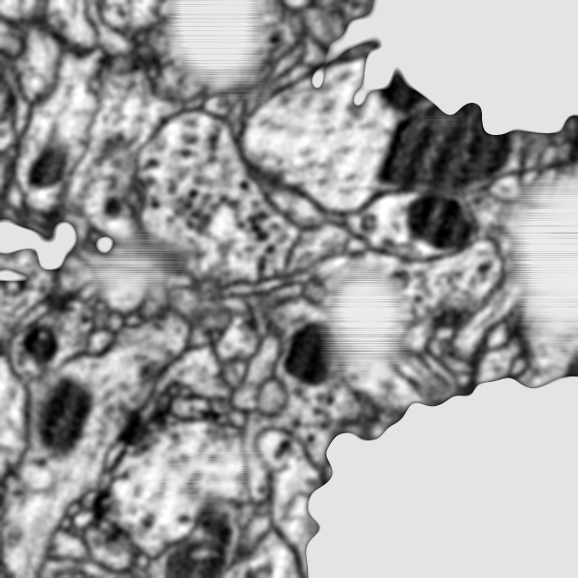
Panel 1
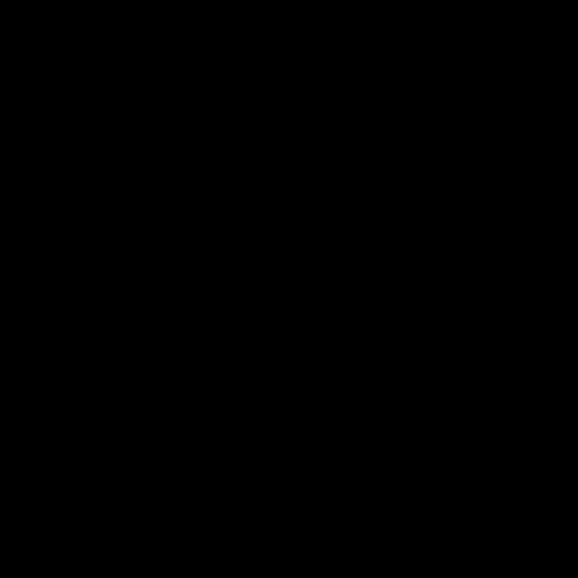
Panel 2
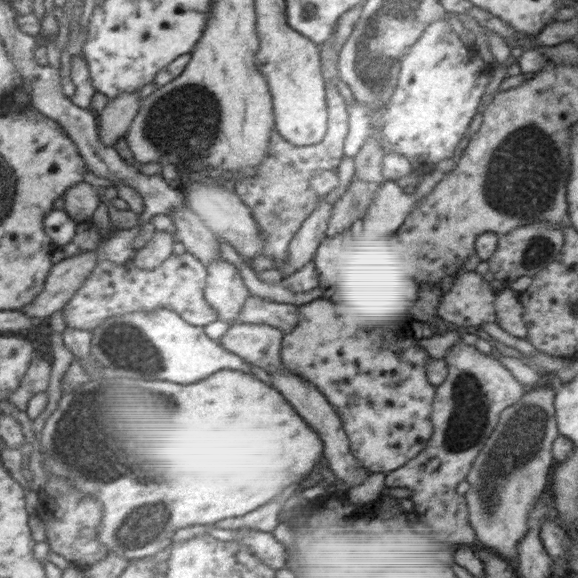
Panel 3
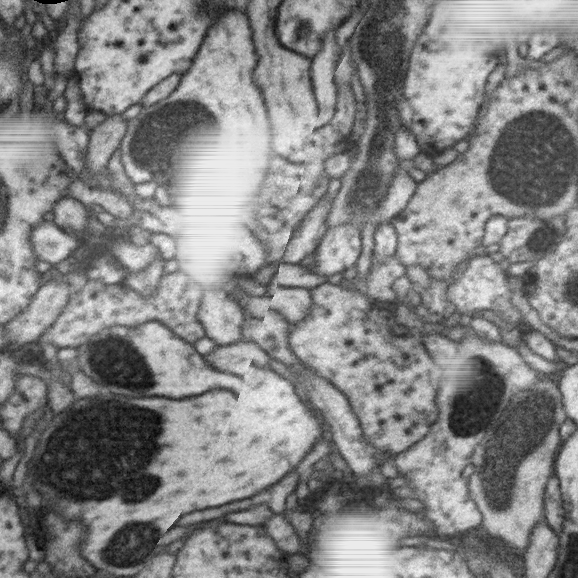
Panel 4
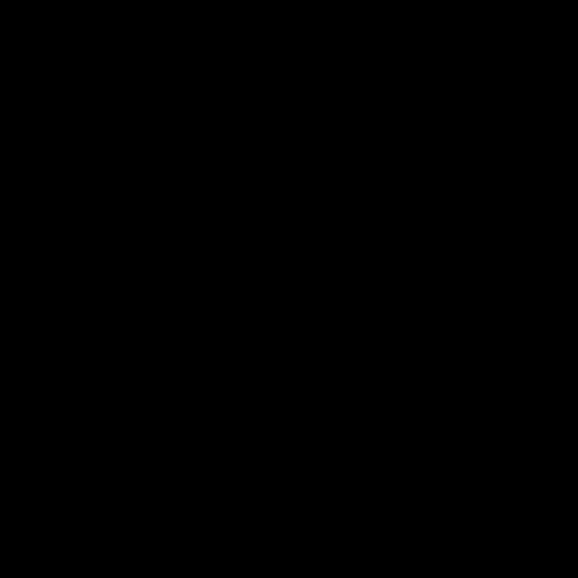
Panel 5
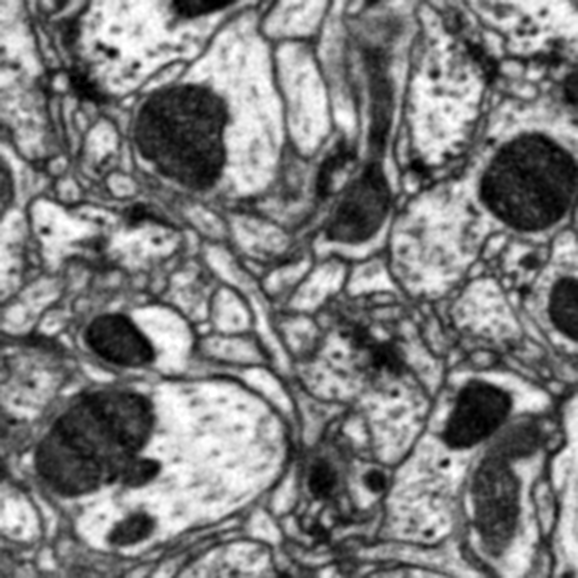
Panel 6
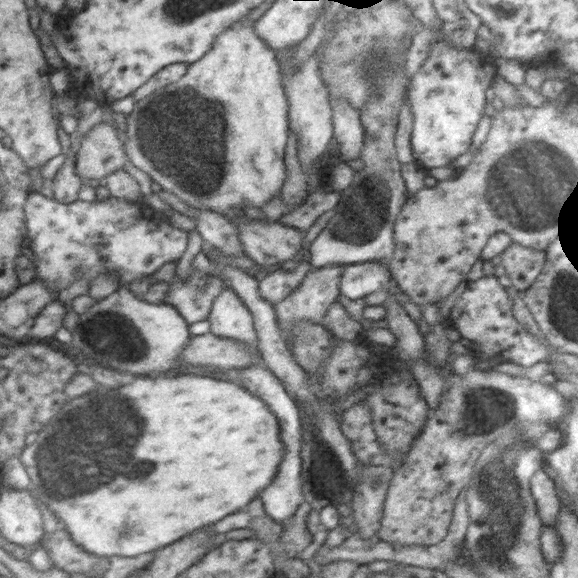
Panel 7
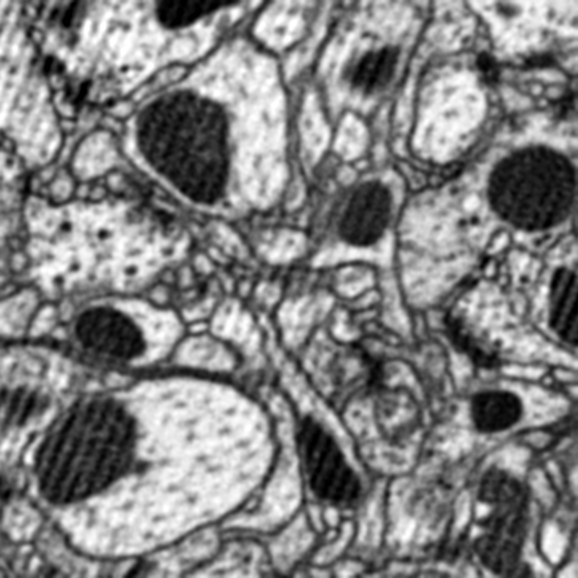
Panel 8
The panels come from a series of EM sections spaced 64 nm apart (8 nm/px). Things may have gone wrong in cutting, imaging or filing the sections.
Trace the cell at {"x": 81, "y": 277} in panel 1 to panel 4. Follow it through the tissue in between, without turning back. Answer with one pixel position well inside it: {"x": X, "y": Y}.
{"x": 519, "y": 298}

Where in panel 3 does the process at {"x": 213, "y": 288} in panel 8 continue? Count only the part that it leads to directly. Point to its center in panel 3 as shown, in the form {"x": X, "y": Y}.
{"x": 179, "y": 283}

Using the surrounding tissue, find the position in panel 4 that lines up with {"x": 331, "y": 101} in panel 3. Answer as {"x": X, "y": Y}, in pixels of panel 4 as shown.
{"x": 338, "y": 84}

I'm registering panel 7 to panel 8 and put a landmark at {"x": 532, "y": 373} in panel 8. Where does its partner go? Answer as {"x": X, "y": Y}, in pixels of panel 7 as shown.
{"x": 532, "y": 373}

